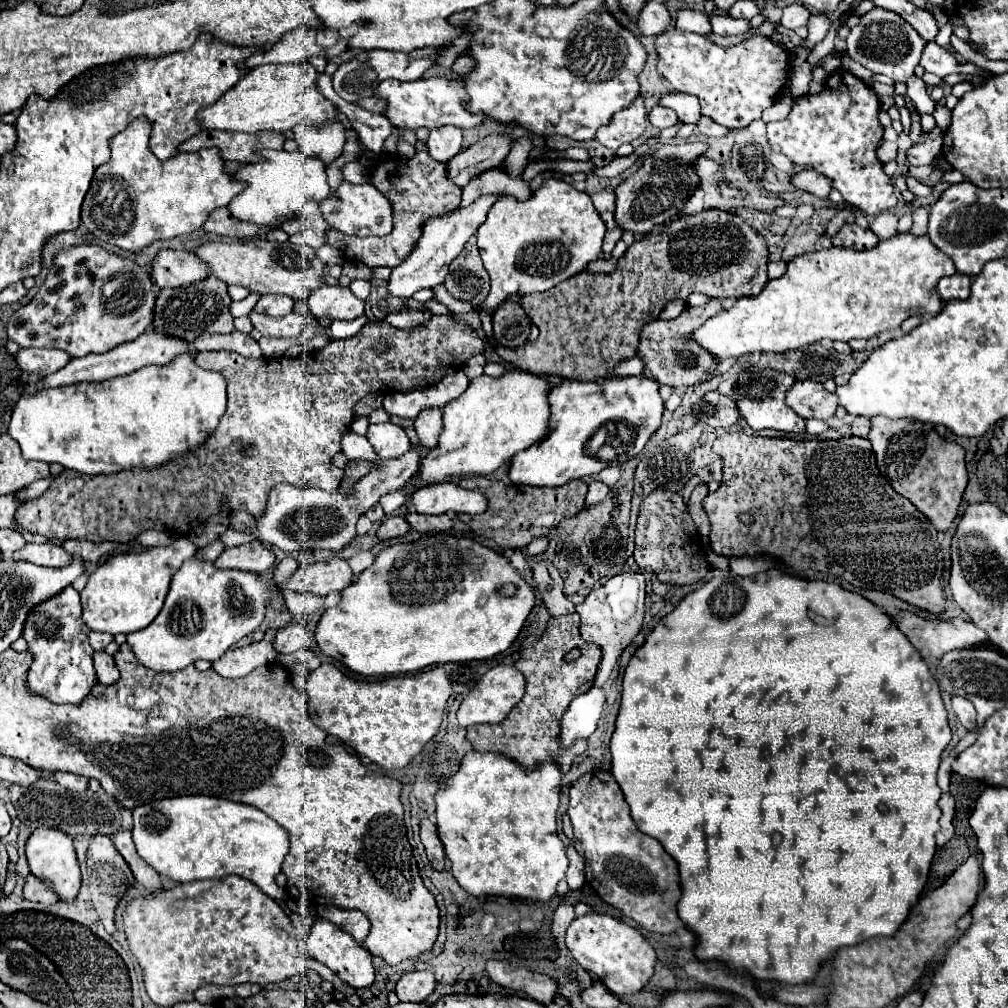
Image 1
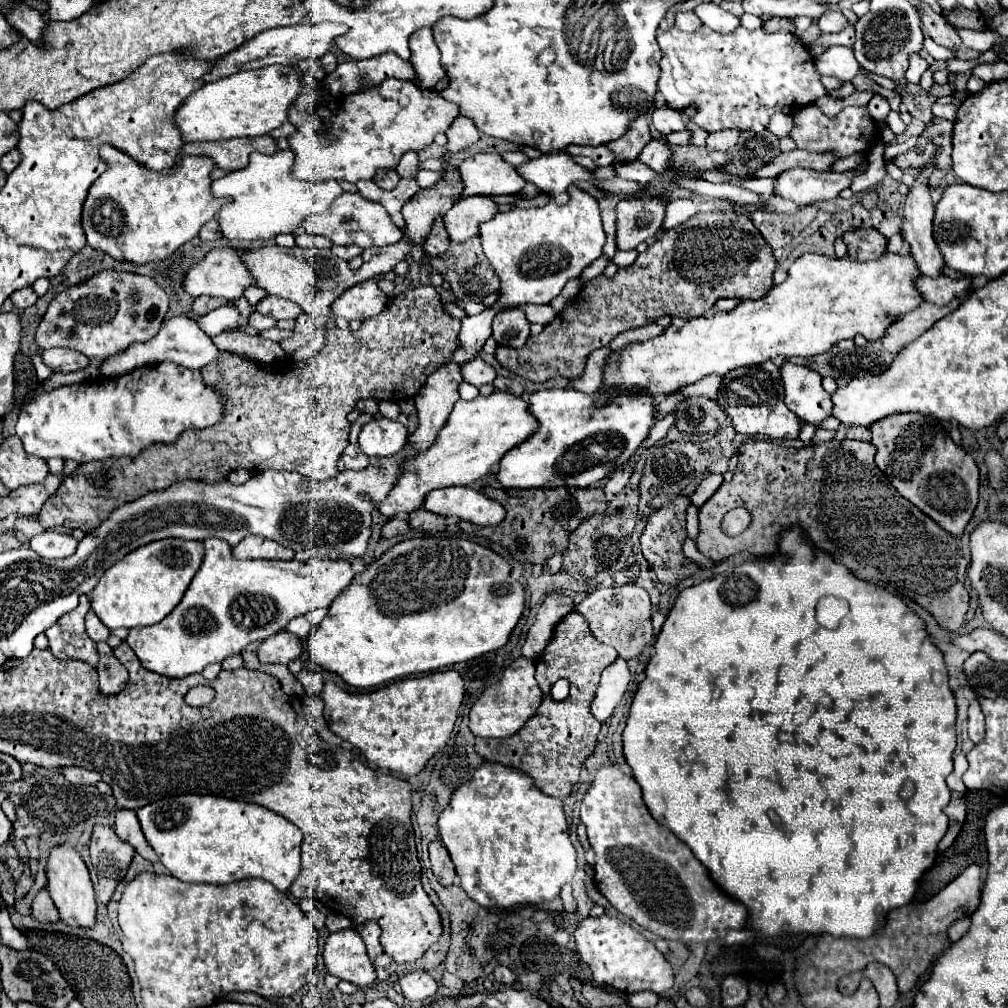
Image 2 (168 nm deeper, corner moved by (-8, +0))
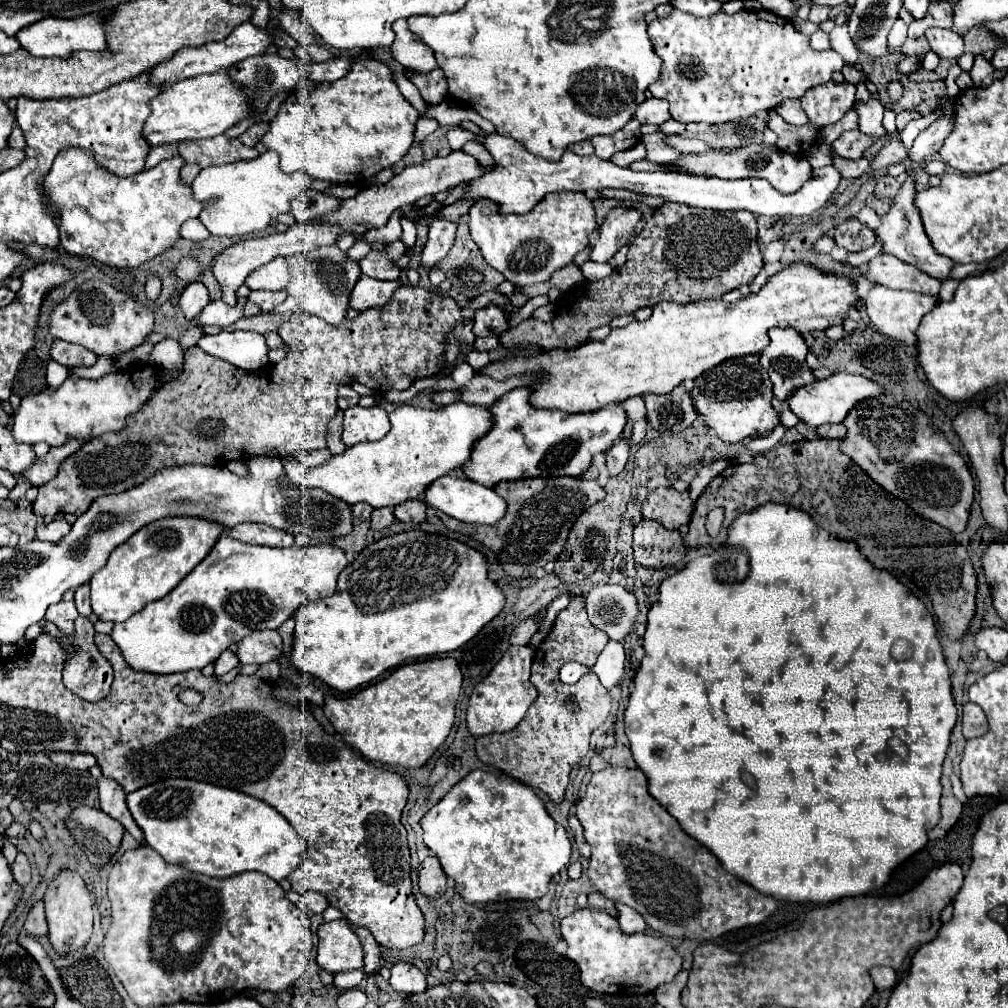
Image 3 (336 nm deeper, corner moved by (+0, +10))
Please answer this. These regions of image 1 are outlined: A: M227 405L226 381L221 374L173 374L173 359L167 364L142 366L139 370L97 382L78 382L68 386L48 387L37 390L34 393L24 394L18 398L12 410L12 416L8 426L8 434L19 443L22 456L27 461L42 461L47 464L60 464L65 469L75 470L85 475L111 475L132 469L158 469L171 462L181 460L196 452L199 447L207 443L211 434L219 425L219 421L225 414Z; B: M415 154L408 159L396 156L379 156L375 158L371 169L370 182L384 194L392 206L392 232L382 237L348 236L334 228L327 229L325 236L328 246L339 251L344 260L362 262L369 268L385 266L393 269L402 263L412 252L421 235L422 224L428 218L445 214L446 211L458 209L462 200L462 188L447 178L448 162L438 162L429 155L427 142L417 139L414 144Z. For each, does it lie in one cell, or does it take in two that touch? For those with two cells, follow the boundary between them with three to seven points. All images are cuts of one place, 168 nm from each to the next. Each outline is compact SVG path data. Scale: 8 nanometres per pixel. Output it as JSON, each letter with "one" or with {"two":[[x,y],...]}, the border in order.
{"A":"one","B":"one"}

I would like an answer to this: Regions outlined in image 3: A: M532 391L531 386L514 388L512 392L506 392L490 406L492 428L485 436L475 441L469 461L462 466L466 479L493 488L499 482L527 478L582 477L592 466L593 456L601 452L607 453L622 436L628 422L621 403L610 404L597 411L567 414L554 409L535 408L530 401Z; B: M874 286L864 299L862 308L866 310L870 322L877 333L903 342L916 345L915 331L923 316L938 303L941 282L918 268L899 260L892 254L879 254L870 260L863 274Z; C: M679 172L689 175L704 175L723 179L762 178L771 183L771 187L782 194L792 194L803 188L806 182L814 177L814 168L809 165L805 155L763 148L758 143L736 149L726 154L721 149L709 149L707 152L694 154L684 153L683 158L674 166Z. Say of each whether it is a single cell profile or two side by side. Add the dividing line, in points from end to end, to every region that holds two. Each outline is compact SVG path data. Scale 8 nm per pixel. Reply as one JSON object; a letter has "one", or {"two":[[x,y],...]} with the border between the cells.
{"A":"one","B":{"two":[[874,285],[880,284],[893,289],[911,290],[934,296],[937,299]]},"C":"one"}

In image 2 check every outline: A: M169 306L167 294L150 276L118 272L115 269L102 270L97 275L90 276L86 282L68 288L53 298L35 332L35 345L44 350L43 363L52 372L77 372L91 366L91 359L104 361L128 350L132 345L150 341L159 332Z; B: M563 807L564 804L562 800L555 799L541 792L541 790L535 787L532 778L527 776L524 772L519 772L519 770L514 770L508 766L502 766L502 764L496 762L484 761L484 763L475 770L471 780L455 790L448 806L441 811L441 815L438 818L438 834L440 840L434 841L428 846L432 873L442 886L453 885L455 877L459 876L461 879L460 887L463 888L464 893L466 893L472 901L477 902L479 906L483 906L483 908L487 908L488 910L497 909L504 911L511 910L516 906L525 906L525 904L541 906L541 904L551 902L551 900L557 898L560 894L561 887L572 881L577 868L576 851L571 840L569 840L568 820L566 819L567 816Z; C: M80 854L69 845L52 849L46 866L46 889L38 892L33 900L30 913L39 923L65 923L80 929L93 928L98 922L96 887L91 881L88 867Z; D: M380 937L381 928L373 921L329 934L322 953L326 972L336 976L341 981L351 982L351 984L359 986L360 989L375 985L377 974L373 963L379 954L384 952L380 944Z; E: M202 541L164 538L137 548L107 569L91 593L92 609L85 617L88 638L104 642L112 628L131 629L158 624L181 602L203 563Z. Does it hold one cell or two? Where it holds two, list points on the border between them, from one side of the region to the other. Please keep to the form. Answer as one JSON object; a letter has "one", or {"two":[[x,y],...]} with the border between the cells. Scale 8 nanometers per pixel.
{"A":{"two":[[44,351],[50,347],[66,347],[80,351],[90,359]]},"B":{"two":[[440,840],[454,866],[456,875]]},"C":{"two":[[46,888],[54,904],[60,920]]},"D":{"two":[[355,926],[364,944],[366,953],[373,962]]},"E":{"two":[[91,609],[99,619],[109,629]]}}

